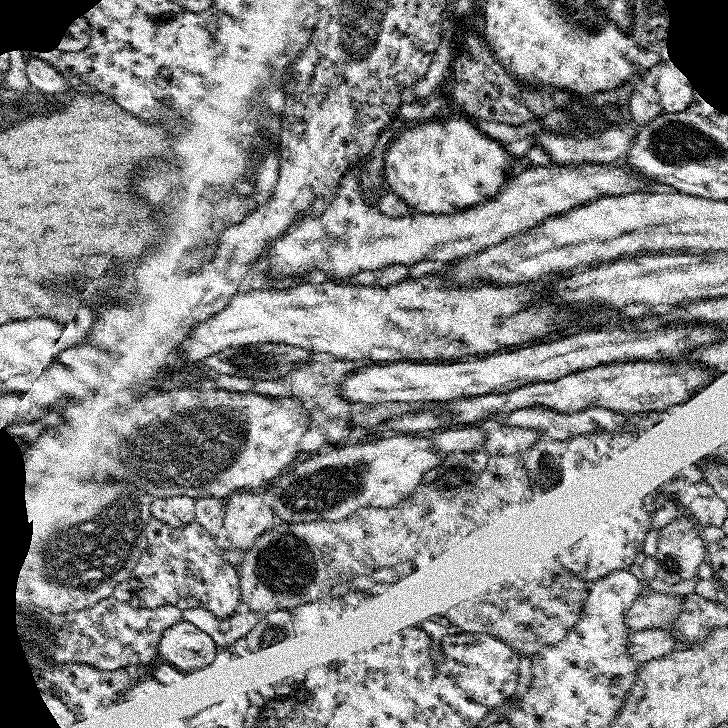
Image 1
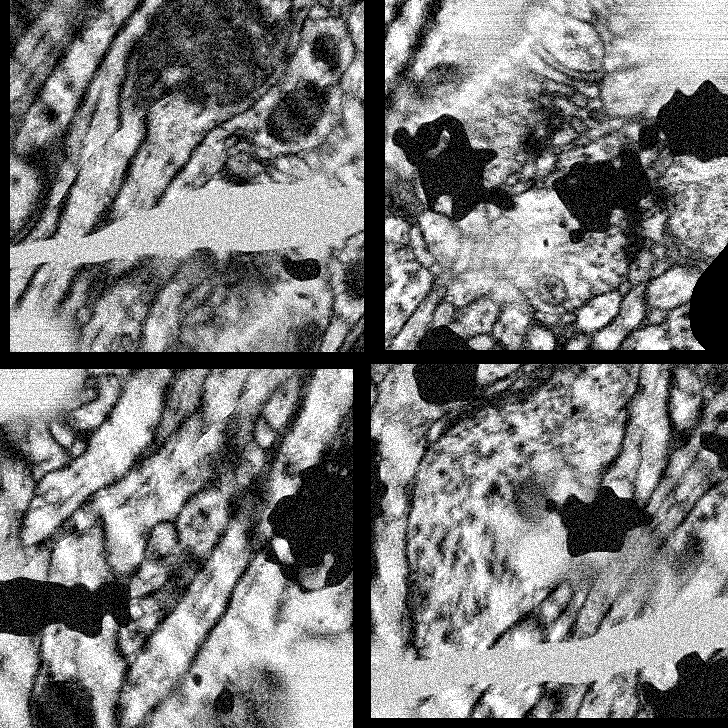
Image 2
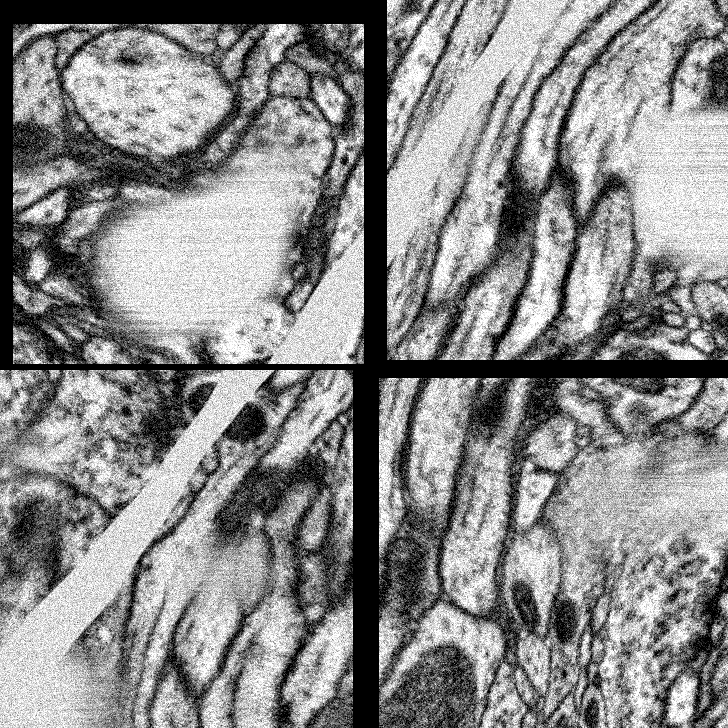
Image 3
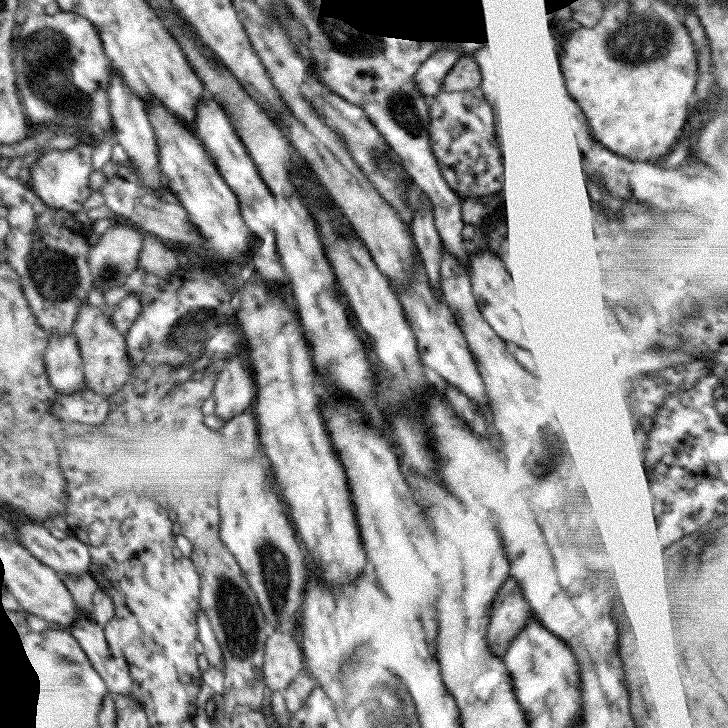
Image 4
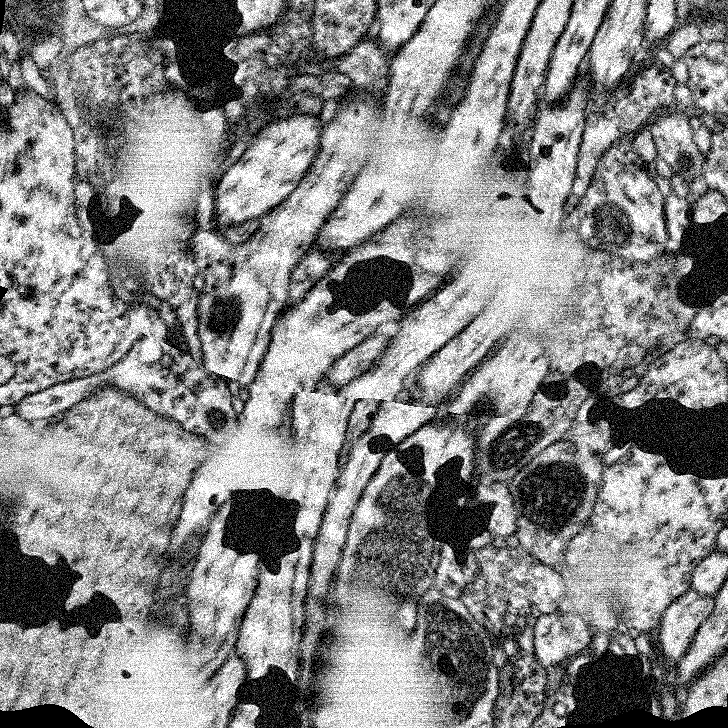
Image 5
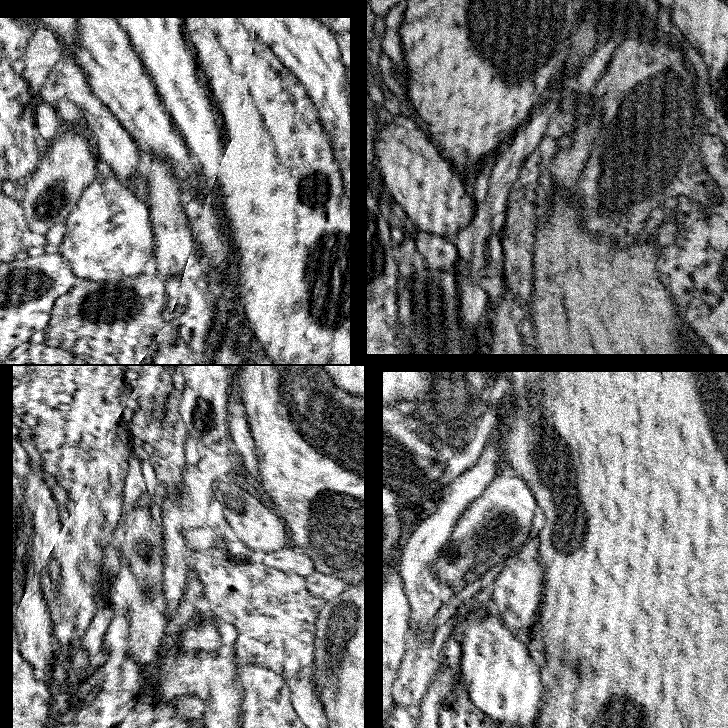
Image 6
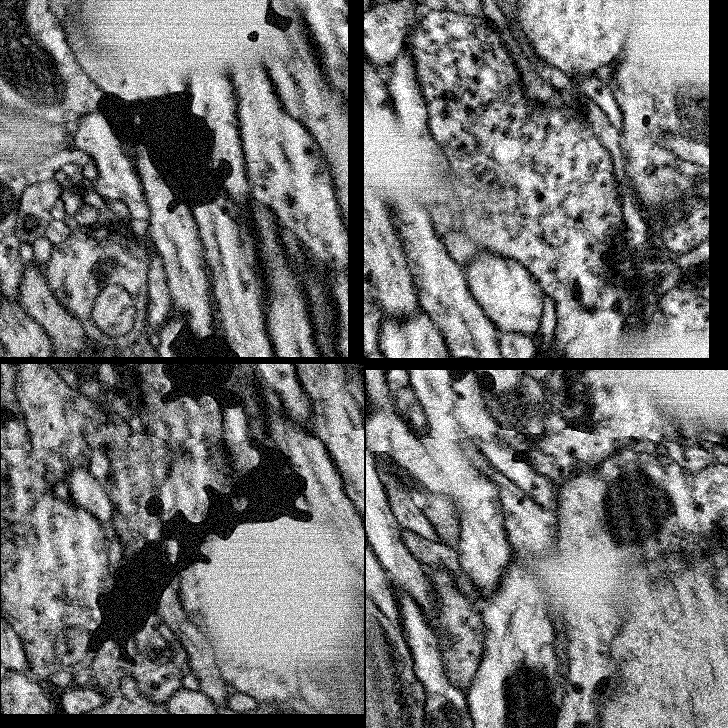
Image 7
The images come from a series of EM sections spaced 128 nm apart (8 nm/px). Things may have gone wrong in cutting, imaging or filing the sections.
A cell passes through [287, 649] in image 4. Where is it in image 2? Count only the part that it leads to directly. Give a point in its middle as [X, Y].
[442, 238]

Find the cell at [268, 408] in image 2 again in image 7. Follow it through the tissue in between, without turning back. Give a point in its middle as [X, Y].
[369, 315]

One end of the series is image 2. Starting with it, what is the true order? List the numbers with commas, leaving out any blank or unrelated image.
2, 7, 3, 4, 5, 1, 6

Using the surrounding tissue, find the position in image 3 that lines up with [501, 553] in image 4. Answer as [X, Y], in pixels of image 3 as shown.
[265, 510]

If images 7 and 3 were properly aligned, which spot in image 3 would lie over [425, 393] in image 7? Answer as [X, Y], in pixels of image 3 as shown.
[320, 432]

